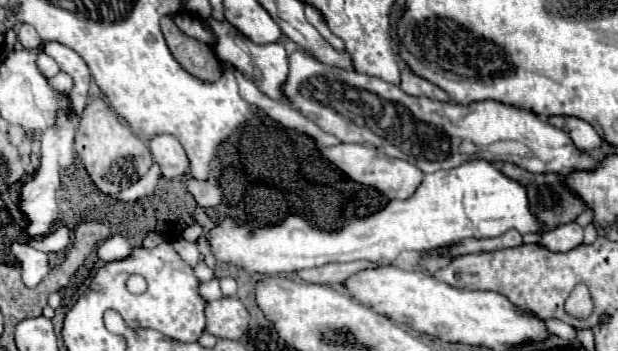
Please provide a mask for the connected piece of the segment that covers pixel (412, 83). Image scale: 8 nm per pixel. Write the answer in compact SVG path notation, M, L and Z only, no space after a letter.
M403 66L403 70L401 70L401 90L411 94L411 96L427 96L427 98L433 98L433 100L449 102L449 96L447 96L445 90L431 84L429 80L423 80L409 66Z

